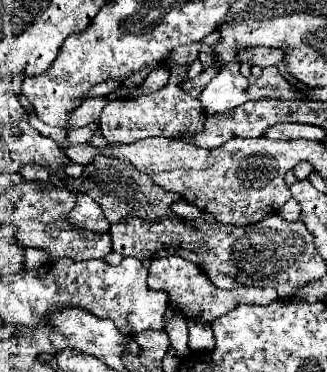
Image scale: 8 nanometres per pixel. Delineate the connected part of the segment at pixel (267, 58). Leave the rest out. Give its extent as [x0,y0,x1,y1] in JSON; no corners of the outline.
[242,48,284,68]

